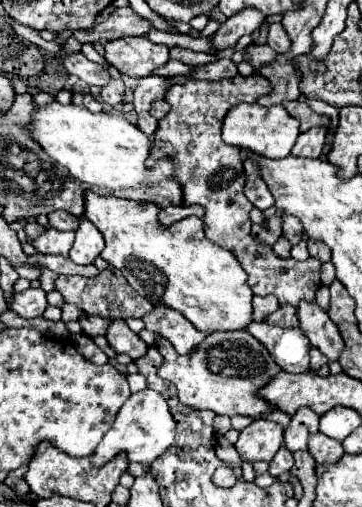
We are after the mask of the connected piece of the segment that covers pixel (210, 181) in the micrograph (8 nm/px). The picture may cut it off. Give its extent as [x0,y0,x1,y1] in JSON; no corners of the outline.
[152,73,320,305]

